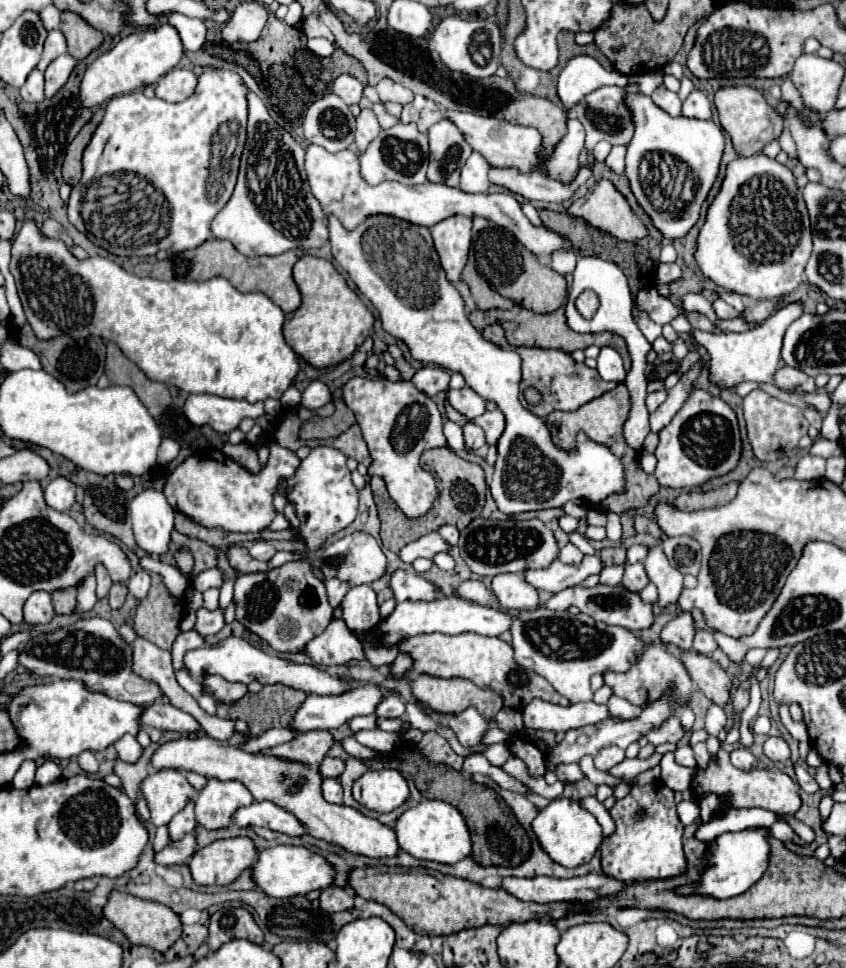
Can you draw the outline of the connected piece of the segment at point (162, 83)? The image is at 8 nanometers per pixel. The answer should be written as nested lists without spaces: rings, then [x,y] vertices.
[[[172,69],[168,71],[158,83],[156,83],[156,97],[170,101],[170,103],[178,103],[184,101],[186,97],[190,97],[196,89],[196,75],[192,71],[186,69]]]

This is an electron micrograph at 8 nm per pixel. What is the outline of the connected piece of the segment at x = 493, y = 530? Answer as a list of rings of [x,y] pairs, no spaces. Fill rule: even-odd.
[[[478,517],[464,531],[460,531],[458,547],[460,559],[470,567],[472,573],[482,577],[494,577],[498,573],[516,573],[526,569],[542,569],[548,567],[558,555],[554,535],[540,519],[496,521]]]

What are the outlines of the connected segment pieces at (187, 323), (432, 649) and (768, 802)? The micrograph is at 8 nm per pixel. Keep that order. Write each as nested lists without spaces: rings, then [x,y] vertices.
[[[32,219],[24,221],[14,235],[10,253],[10,273],[16,279],[24,315],[38,339],[54,339],[58,335],[98,335],[116,343],[152,381],[174,385],[186,393],[210,393],[244,399],[248,403],[264,401],[268,397],[280,399],[300,369],[298,355],[282,337],[284,311],[264,293],[240,293],[224,277],[212,277],[202,283],[180,279],[160,281],[152,277],[136,277],[106,257],[86,257],[80,261],[68,251],[64,241],[42,235]]]
[[[460,633],[460,635],[414,635],[408,639],[402,639],[398,643],[398,651],[404,651],[406,655],[412,655],[412,671],[432,677],[462,677],[472,681],[478,687],[488,687],[500,693],[504,699],[504,707],[512,707],[522,711],[534,697],[540,697],[550,703],[558,705],[570,705],[568,699],[564,699],[544,677],[536,675],[534,671],[520,669],[520,665],[512,659],[512,647],[504,643],[498,637],[482,637],[476,633]]]
[[[724,749],[716,753],[716,761],[710,759],[706,769],[696,769],[696,775],[692,779],[692,791],[698,797],[698,801],[710,793],[714,793],[720,801],[730,801],[732,809],[748,809],[748,807],[762,807],[768,811],[774,811],[778,815],[794,815],[800,809],[800,795],[798,785],[782,771],[768,771],[754,767],[750,771],[738,769],[730,763],[730,757]]]

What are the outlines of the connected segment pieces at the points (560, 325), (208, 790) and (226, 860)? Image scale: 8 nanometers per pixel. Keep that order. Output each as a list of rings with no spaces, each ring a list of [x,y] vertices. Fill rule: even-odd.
[[[528,309],[524,311],[516,311],[516,319],[504,323],[504,331],[506,331],[506,339],[508,343],[516,345],[516,347],[544,347],[544,349],[560,349],[560,351],[566,351],[566,353],[572,353],[576,349],[586,349],[590,345],[598,345],[598,347],[612,347],[620,353],[620,357],[624,359],[624,365],[626,365],[626,371],[630,369],[630,357],[628,357],[628,351],[626,351],[626,343],[622,337],[614,335],[614,333],[588,333],[588,335],[582,335],[582,333],[574,333],[570,331],[570,327],[566,325],[566,317],[564,317],[564,309],[558,309],[554,313],[548,313],[548,315],[538,315],[538,313],[532,313]]]
[[[208,779],[206,787],[196,795],[196,821],[204,829],[228,827],[234,813],[252,801],[250,791],[242,783]]]
[[[248,837],[220,839],[196,849],[196,855],[188,861],[188,869],[198,885],[228,885],[256,861],[256,855],[258,849]]]

